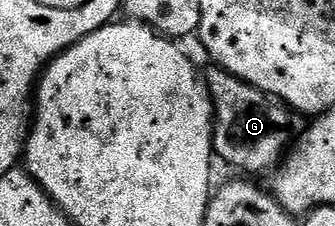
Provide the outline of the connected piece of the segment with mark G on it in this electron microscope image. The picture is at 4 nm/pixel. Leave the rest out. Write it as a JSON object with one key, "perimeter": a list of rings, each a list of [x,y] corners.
{"perimeter":[[[212,67],[209,73],[205,72],[203,74],[204,84],[208,87],[208,94],[212,97],[212,108],[214,110],[214,124],[212,126],[212,152],[217,158],[220,157],[229,165],[232,169],[237,169],[237,174],[240,175],[252,175],[248,173],[268,173],[271,174],[276,166],[279,166],[283,162],[286,154],[289,152],[290,146],[294,141],[294,133],[292,137],[292,121],[288,116],[290,116],[289,110],[285,108],[283,104],[277,103],[273,98],[269,97],[267,93],[263,93],[260,89],[254,88],[250,83],[246,83],[242,79],[238,79],[234,75],[230,75],[224,69],[219,67]]]}

